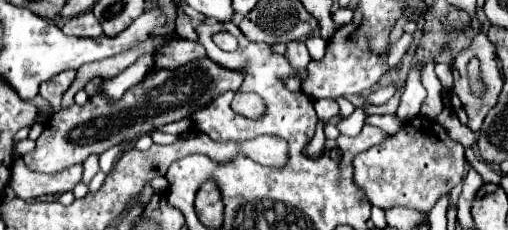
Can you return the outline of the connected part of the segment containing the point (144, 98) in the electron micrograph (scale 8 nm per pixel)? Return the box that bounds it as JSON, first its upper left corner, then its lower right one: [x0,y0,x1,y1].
[22,57,242,173]

